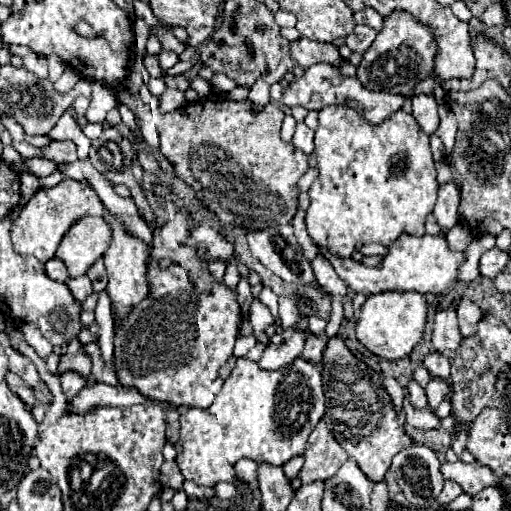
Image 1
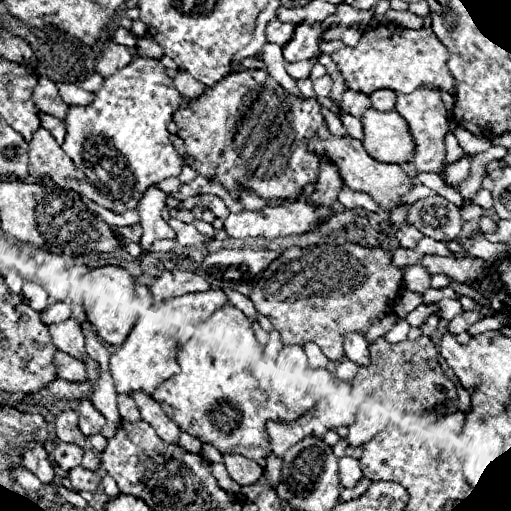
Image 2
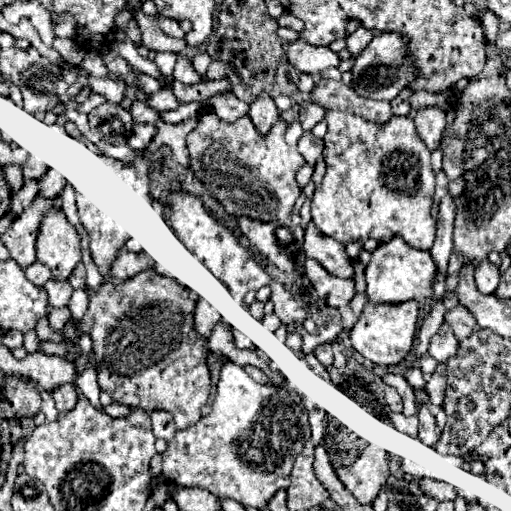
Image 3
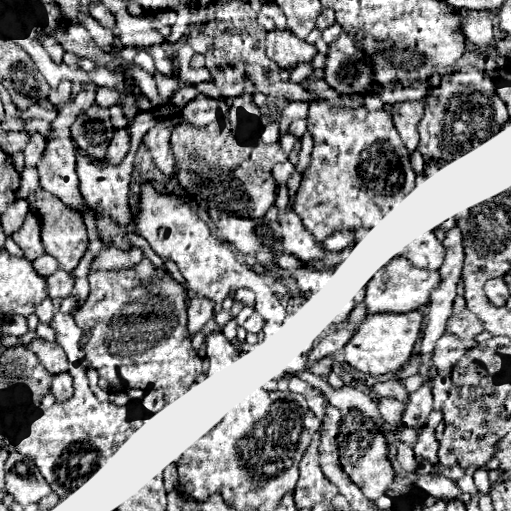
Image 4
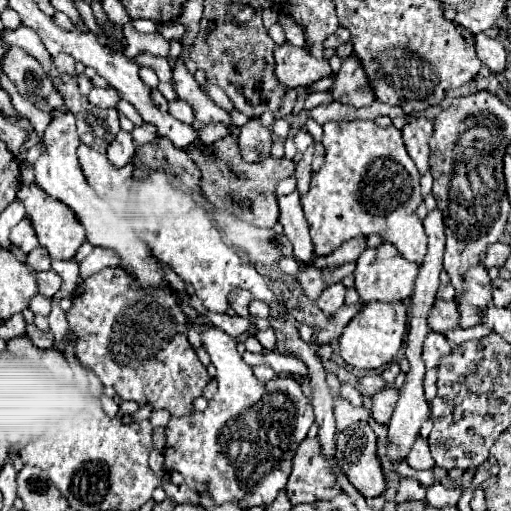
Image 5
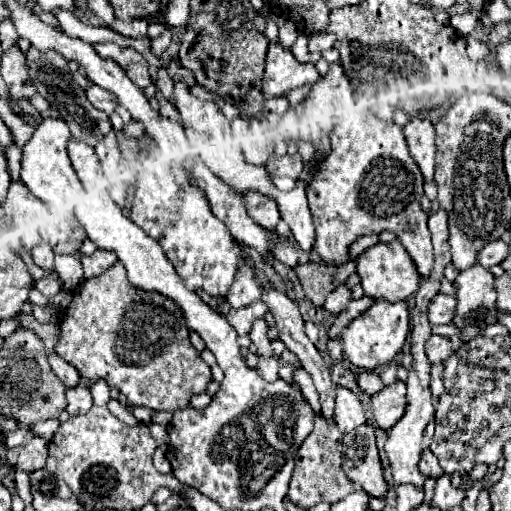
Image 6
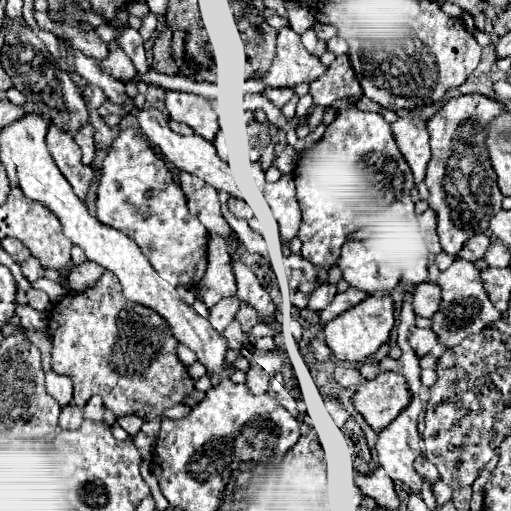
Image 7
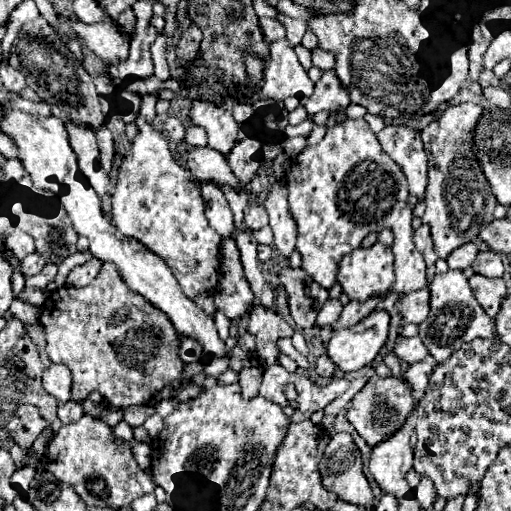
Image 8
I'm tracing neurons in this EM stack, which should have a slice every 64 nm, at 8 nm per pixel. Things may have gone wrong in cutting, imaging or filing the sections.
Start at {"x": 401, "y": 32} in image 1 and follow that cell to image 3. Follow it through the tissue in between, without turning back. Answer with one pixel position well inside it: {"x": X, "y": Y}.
{"x": 382, "y": 71}

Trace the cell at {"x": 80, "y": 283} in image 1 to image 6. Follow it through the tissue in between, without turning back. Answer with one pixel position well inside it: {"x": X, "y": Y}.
{"x": 49, "y": 286}

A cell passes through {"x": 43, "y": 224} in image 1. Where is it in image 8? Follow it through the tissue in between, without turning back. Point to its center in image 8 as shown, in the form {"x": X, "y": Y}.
{"x": 20, "y": 243}

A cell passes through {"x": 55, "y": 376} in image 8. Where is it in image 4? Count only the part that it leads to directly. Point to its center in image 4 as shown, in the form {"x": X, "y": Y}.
{"x": 52, "y": 356}

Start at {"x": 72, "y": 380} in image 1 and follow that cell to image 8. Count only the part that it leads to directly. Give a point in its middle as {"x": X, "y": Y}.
{"x": 69, "y": 414}

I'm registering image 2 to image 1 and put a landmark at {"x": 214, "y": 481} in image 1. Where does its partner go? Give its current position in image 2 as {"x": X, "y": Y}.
{"x": 117, "y": 79}

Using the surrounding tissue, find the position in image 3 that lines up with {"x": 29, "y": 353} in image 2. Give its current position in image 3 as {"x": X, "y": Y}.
{"x": 482, "y": 362}

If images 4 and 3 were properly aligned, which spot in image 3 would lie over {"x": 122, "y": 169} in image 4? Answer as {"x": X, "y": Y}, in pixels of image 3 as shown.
{"x": 139, "y": 157}

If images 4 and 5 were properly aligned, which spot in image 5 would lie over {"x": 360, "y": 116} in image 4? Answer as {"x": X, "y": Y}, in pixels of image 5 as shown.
{"x": 373, "y": 132}

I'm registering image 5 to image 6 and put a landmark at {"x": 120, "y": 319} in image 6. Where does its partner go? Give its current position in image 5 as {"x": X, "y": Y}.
{"x": 113, "y": 321}

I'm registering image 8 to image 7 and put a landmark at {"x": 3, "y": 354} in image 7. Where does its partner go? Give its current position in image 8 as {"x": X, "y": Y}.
{"x": 0, "y": 346}

